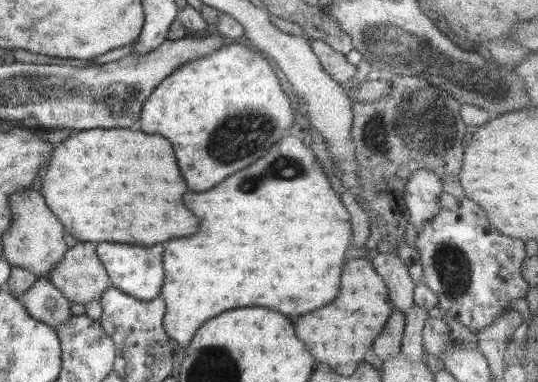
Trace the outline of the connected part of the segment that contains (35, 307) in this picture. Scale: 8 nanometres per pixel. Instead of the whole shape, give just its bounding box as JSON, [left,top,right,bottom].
[18,277,71,329]

